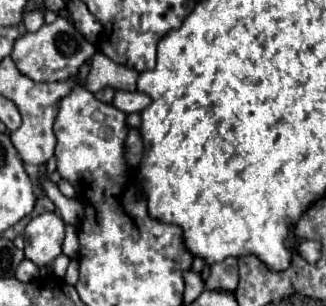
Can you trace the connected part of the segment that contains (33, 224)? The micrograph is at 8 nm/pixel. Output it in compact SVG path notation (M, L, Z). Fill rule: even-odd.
M56 213L34 217L24 229L24 255L38 267L48 267L62 253L64 221Z

